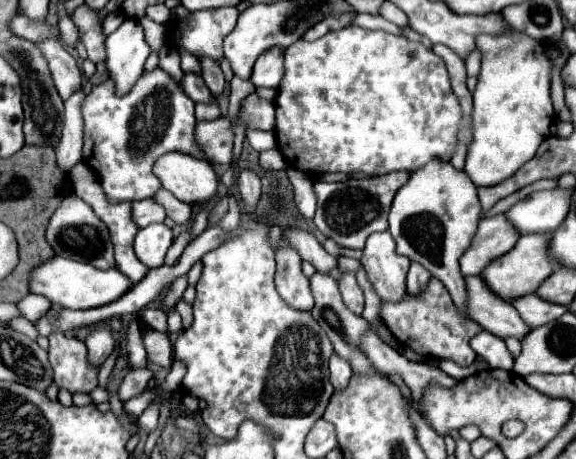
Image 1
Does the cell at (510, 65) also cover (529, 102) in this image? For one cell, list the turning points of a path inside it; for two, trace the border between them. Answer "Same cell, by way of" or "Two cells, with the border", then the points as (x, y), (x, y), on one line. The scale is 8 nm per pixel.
Same cell, by way of (512, 81)

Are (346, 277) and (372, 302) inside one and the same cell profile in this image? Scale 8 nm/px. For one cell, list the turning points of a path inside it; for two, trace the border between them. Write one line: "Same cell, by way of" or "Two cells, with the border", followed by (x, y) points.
Two cells, with the border (355, 273), (360, 288), (363, 288), (364, 291), (365, 306), (361, 316)

